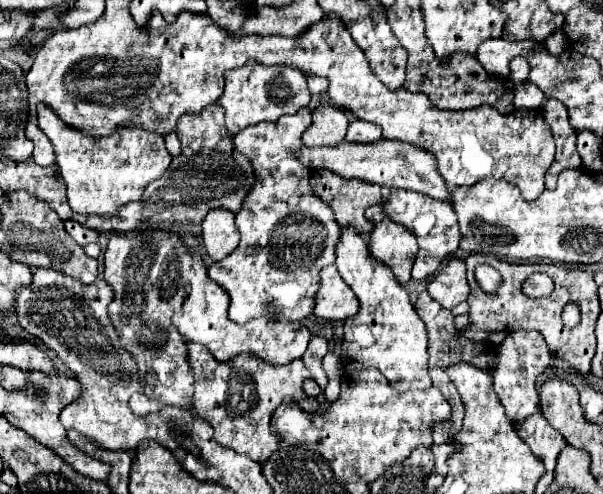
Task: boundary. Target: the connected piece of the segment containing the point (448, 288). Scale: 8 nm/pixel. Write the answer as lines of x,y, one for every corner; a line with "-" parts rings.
450,260
444,270
428,284
428,294
444,308
452,308
464,302
470,294
466,282
466,266
462,260

